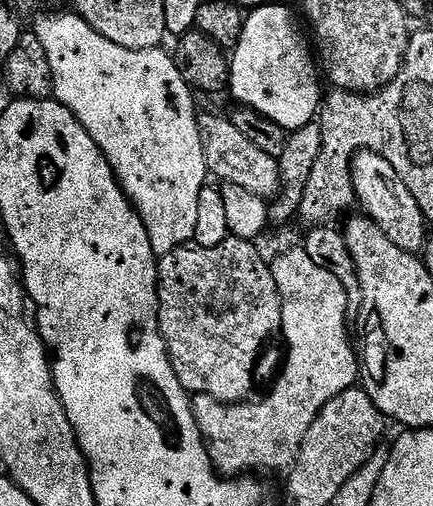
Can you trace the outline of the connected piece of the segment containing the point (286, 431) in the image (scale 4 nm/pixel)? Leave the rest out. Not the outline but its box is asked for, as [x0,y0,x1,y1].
[191,245,359,477]

